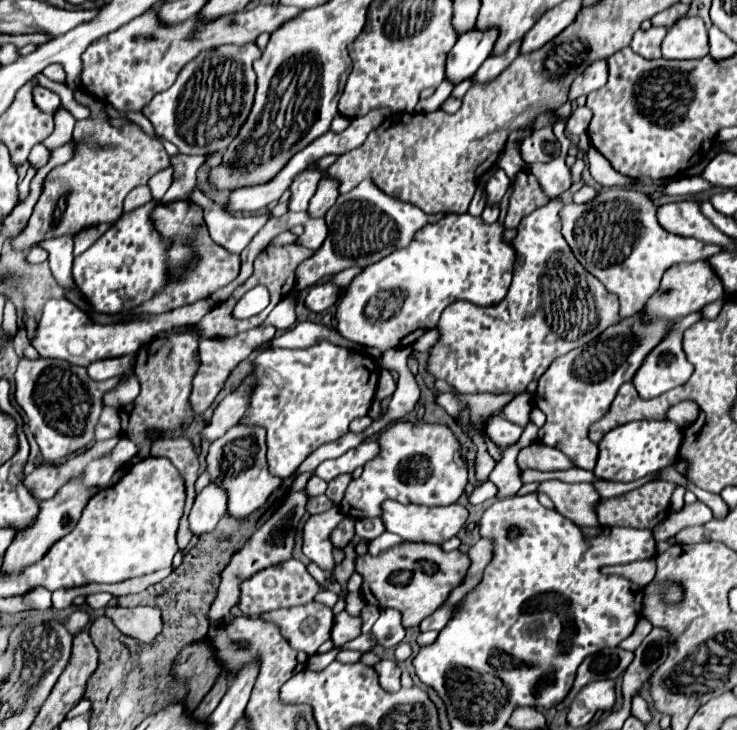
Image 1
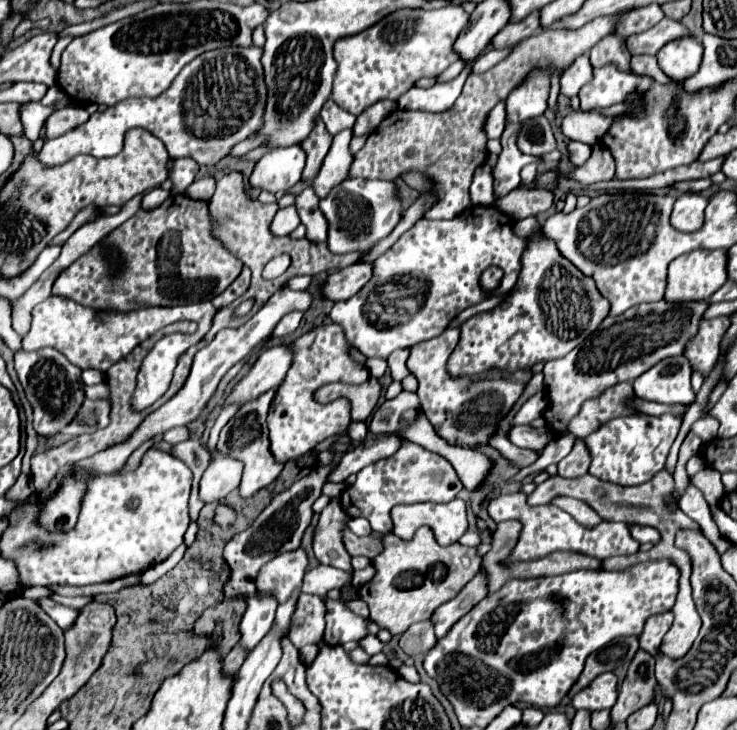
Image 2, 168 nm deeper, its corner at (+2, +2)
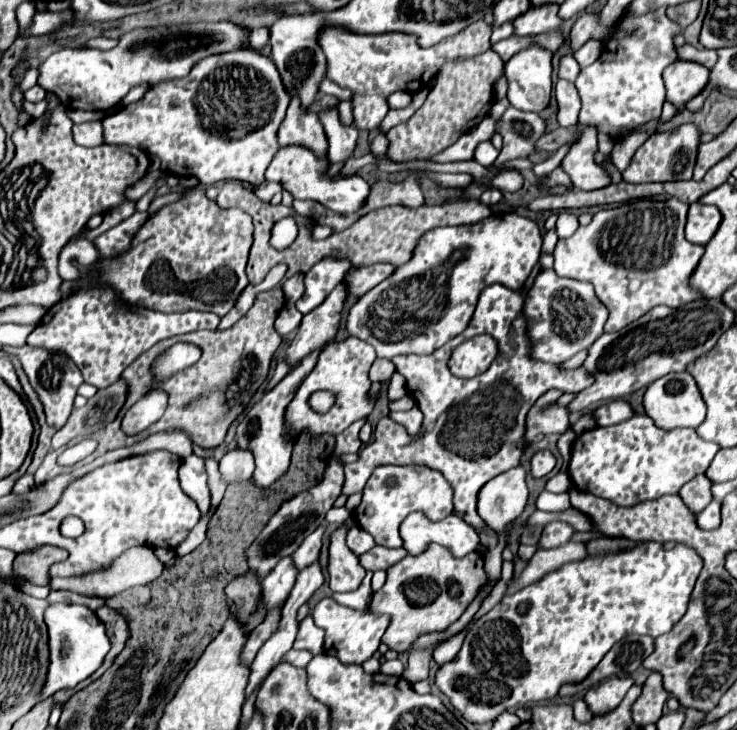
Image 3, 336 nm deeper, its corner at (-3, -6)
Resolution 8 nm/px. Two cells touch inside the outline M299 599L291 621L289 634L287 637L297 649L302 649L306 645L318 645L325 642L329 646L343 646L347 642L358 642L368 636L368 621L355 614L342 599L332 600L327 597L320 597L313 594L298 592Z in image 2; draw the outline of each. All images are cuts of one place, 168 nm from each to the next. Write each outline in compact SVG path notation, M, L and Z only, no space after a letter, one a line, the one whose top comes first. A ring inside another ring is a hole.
M298 592L299 599L287 637L297 649L323 641L326 606L324 598Z
M324 597L326 606L323 642L329 646L343 646L347 642L358 642L368 636L368 621L355 614L342 599Z

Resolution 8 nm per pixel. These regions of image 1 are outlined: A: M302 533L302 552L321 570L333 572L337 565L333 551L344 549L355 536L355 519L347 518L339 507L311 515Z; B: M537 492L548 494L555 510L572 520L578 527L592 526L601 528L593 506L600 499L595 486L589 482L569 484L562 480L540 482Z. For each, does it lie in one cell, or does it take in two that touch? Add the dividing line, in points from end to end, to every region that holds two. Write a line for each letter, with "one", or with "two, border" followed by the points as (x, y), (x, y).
A: two, border (344, 516), (330, 531), (328, 537), (328, 540), (335, 548)
B: one

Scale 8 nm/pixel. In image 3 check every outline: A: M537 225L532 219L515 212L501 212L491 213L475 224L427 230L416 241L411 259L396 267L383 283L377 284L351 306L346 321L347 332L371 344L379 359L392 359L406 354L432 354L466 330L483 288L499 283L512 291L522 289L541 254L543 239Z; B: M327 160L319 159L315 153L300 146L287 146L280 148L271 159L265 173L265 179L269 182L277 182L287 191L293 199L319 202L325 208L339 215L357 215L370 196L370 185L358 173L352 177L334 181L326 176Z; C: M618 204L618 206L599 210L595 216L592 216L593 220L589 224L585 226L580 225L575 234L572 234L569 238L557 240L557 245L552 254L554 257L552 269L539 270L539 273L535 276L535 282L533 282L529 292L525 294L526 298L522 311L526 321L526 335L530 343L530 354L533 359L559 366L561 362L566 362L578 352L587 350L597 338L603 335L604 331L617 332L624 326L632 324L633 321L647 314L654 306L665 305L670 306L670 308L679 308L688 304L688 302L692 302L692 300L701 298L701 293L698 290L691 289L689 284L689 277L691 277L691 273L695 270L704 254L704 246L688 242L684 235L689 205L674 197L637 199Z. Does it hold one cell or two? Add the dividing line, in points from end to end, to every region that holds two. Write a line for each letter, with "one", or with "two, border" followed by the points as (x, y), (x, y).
A: one
B: one
C: two, border (552, 269), (559, 275), (587, 281), (592, 286), (594, 294), (608, 311), (604, 330)

